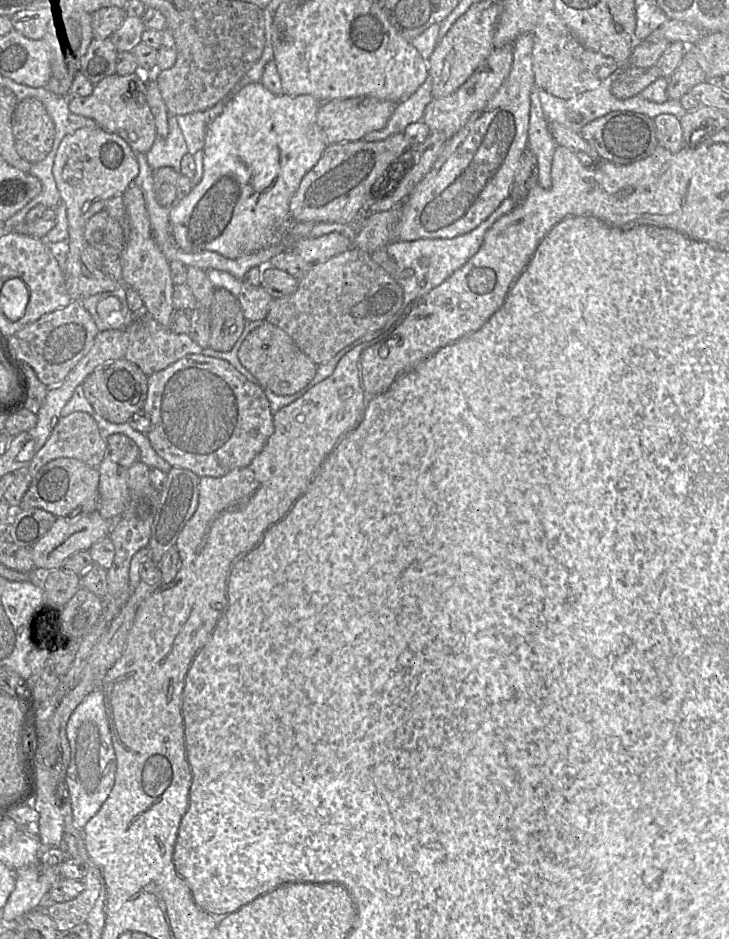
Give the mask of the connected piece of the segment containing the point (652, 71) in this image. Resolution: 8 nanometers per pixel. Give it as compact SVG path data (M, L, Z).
M656 66L638 68L625 67L612 83L612 94L618 99L627 99L640 94L651 83L659 79L661 73Z

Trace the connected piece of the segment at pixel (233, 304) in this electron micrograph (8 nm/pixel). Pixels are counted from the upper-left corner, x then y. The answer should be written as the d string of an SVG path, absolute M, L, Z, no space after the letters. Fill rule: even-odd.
M215 288L209 348L220 352L231 351L245 328L245 322L238 298L224 288Z

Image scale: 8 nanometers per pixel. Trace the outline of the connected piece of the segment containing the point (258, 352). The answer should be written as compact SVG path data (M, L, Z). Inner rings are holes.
M263 323L249 333L241 345L238 358L242 365L276 395L293 395L306 387L317 372L317 365L281 328Z

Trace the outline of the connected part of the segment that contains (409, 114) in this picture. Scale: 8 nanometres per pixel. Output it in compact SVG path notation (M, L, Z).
M428 75L424 83L411 96L397 103L383 129L367 133L363 139L368 142L375 142L384 140L396 133L403 133L409 124L423 119L426 106L432 99L432 79Z

